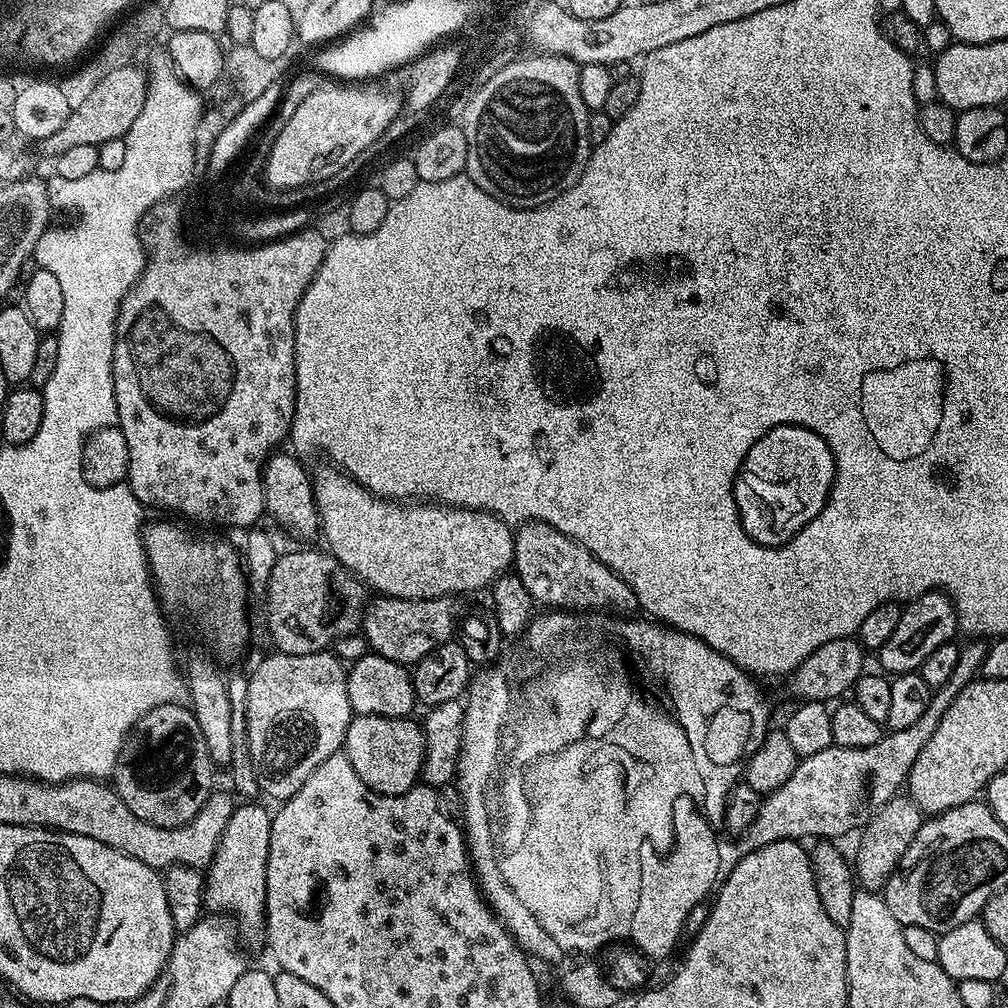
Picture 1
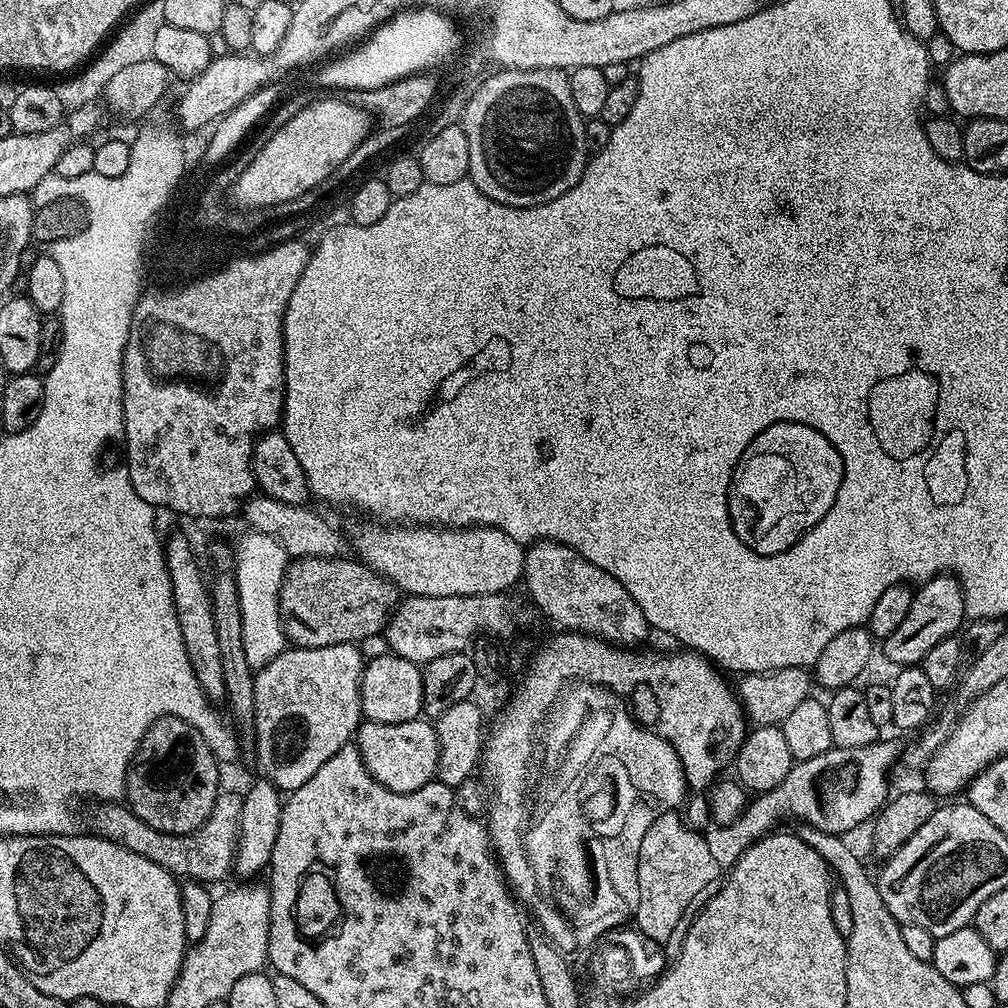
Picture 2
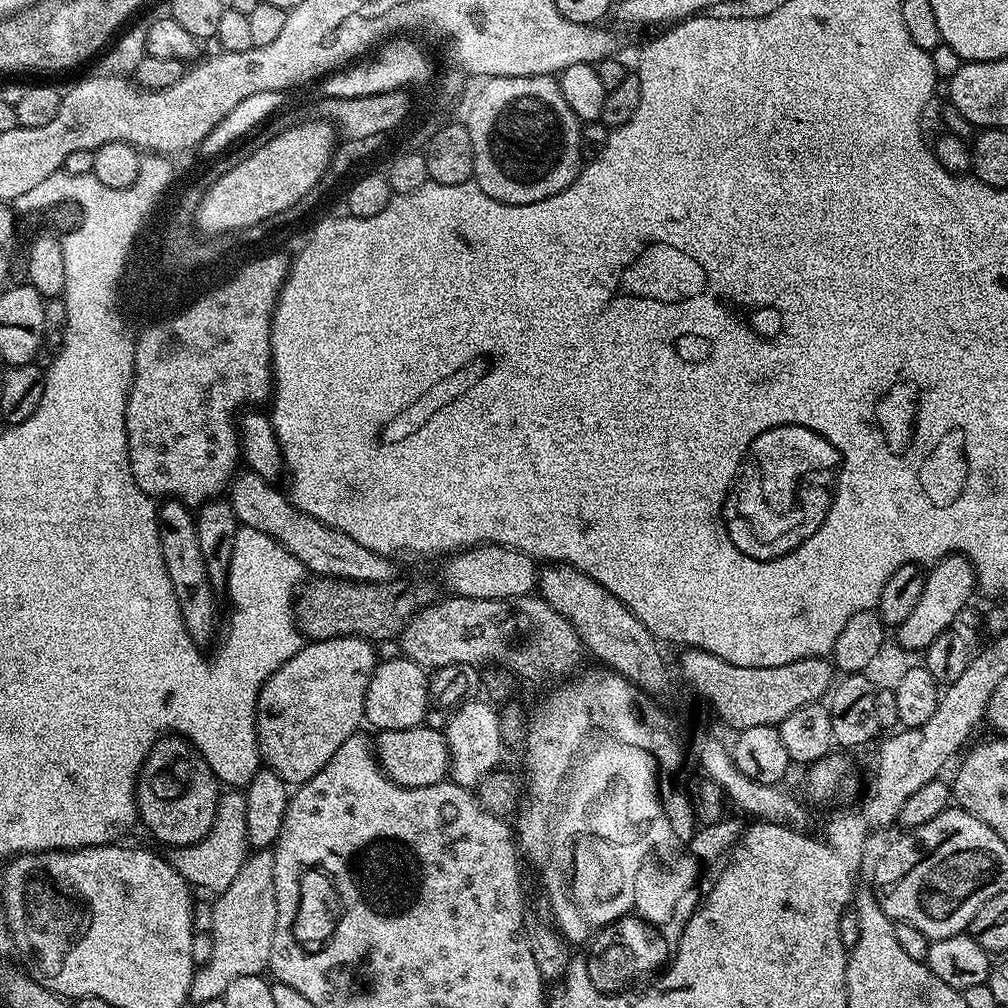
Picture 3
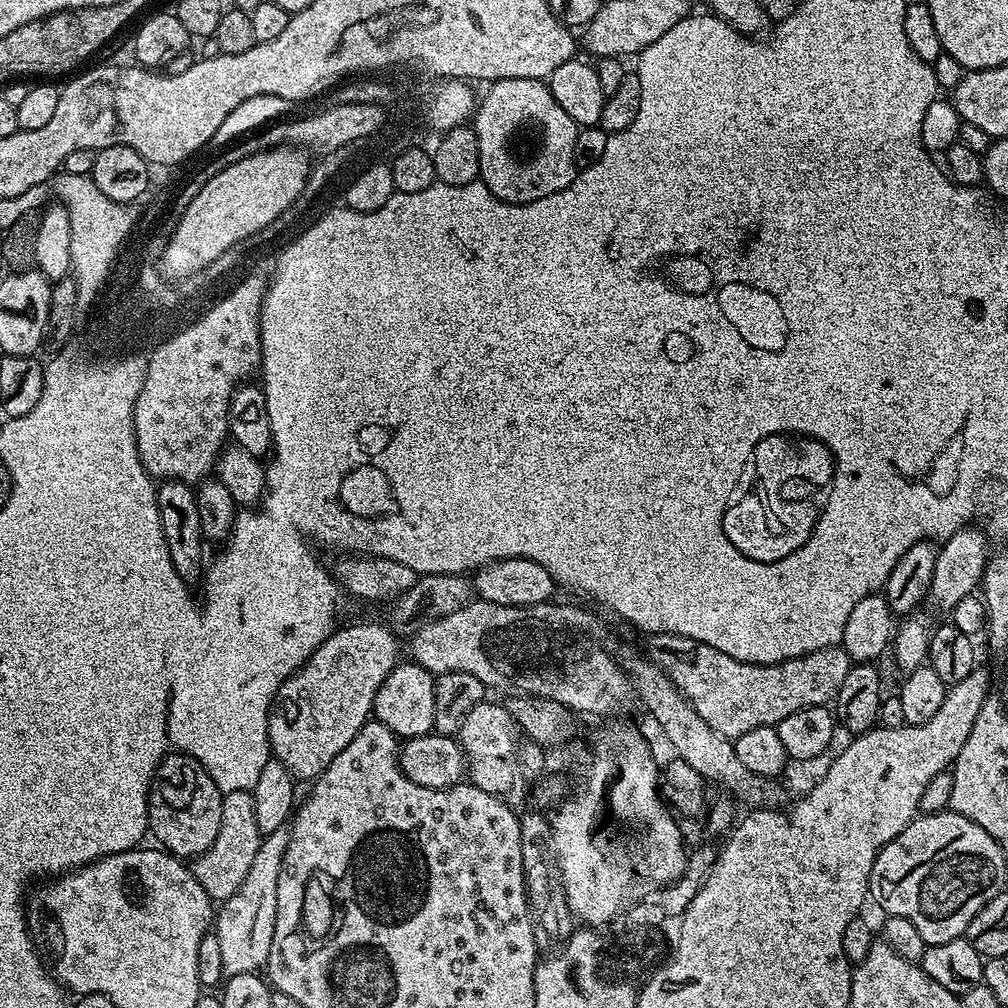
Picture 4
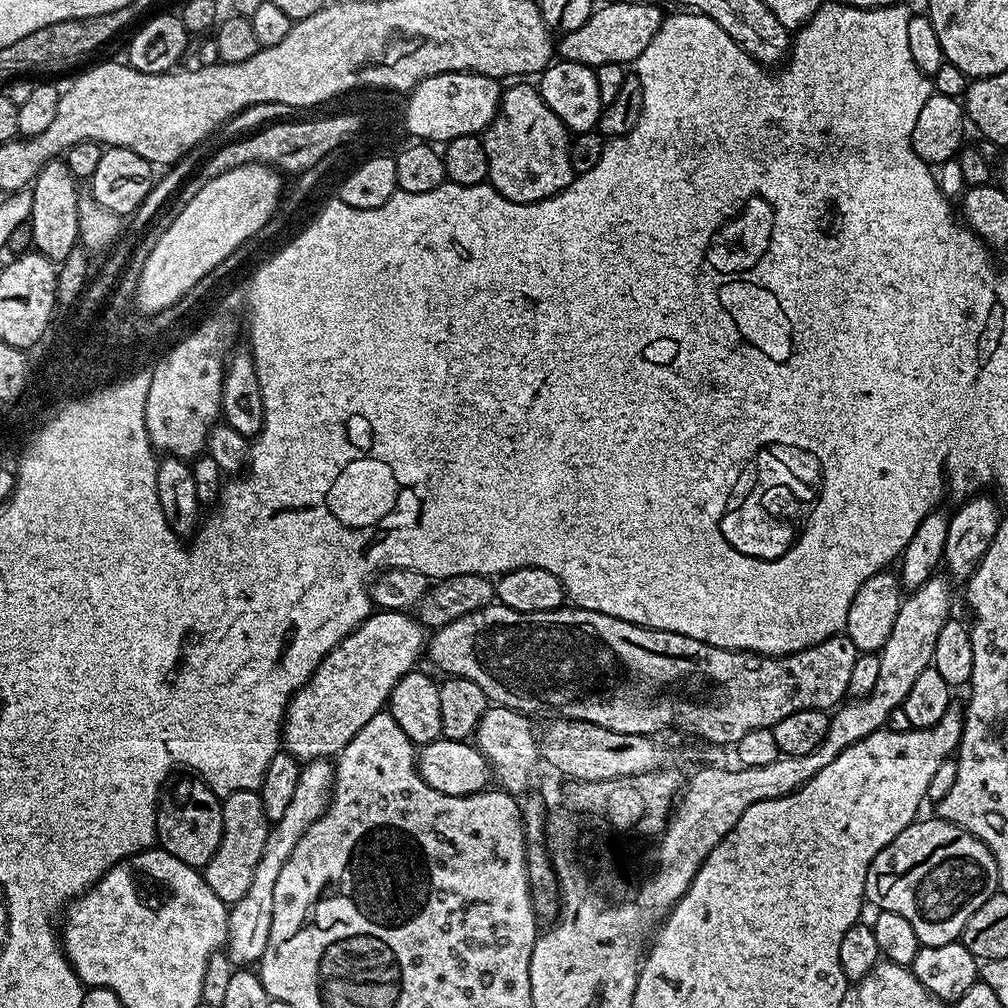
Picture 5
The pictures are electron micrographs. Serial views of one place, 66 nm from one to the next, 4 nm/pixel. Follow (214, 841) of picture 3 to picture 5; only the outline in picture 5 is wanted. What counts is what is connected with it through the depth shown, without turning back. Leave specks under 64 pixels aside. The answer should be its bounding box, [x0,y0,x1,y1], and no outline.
[202,790,270,906]

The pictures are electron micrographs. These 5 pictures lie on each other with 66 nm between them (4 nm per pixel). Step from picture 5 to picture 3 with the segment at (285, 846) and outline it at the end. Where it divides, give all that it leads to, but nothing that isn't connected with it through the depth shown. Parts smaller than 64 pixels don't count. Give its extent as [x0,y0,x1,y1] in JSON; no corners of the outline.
[190,850,278,1005]

